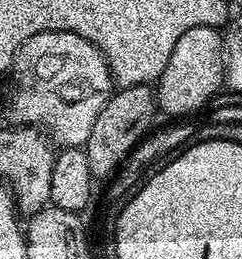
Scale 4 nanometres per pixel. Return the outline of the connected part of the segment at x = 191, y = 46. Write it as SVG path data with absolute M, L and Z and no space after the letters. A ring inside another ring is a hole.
M213 26L188 28L188 32L176 40L176 48L172 48L172 56L158 77L157 109L162 114L194 114L201 106L208 105L210 98L217 96L224 80L223 35Z

